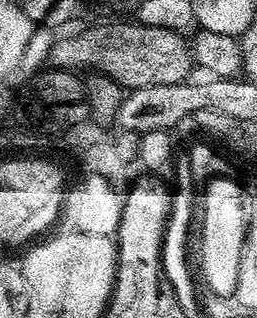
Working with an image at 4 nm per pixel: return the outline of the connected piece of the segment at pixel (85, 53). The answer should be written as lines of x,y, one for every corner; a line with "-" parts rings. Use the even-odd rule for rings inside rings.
134,20
115,22
112,26
91,26
68,38
56,37
51,43
49,62
57,70
104,74
128,91
185,82
190,75
187,73
193,70
191,47
180,31
141,26

